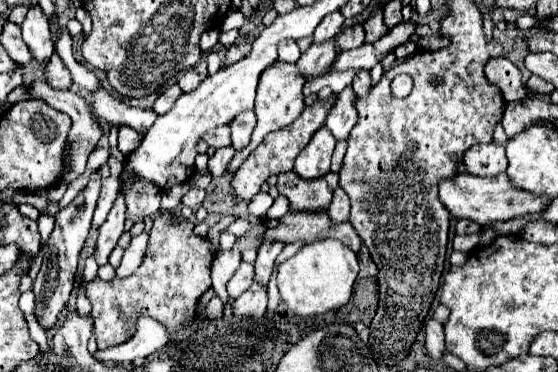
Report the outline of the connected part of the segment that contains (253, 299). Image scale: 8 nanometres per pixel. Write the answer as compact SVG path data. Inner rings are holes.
M252 283L250 289L246 289L234 305L234 315L244 315L244 317L254 317L258 323L262 323L262 315L266 311L268 303L268 291L260 283Z

